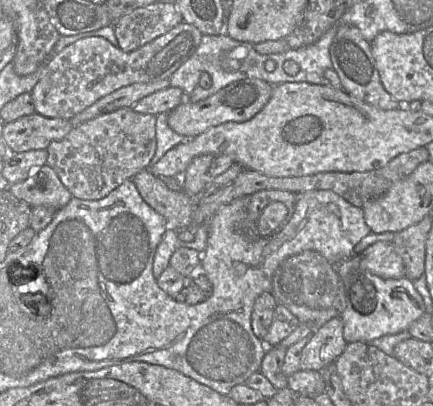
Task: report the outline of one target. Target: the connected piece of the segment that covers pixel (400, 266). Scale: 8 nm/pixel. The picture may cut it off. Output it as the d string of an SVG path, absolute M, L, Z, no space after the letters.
M379 241L367 247L359 255L362 268L383 279L405 277L403 259L392 241Z

